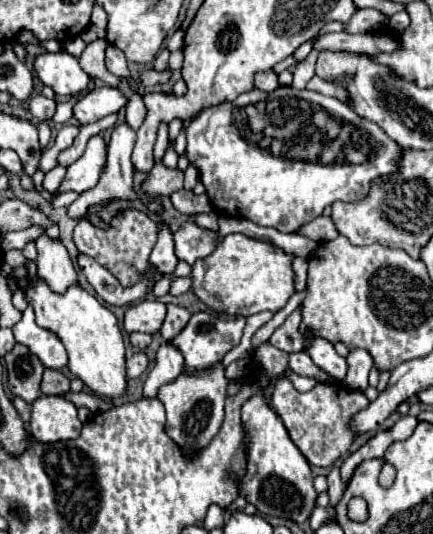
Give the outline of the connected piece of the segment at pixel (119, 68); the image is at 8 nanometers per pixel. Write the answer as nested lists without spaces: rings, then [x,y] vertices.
[[[108,46],[106,48],[106,68],[116,74],[116,76],[122,76],[122,78],[128,78],[130,84],[134,86],[134,80],[130,78],[130,72],[128,72],[128,66],[126,66],[126,56],[122,50],[118,50],[116,46]]]

